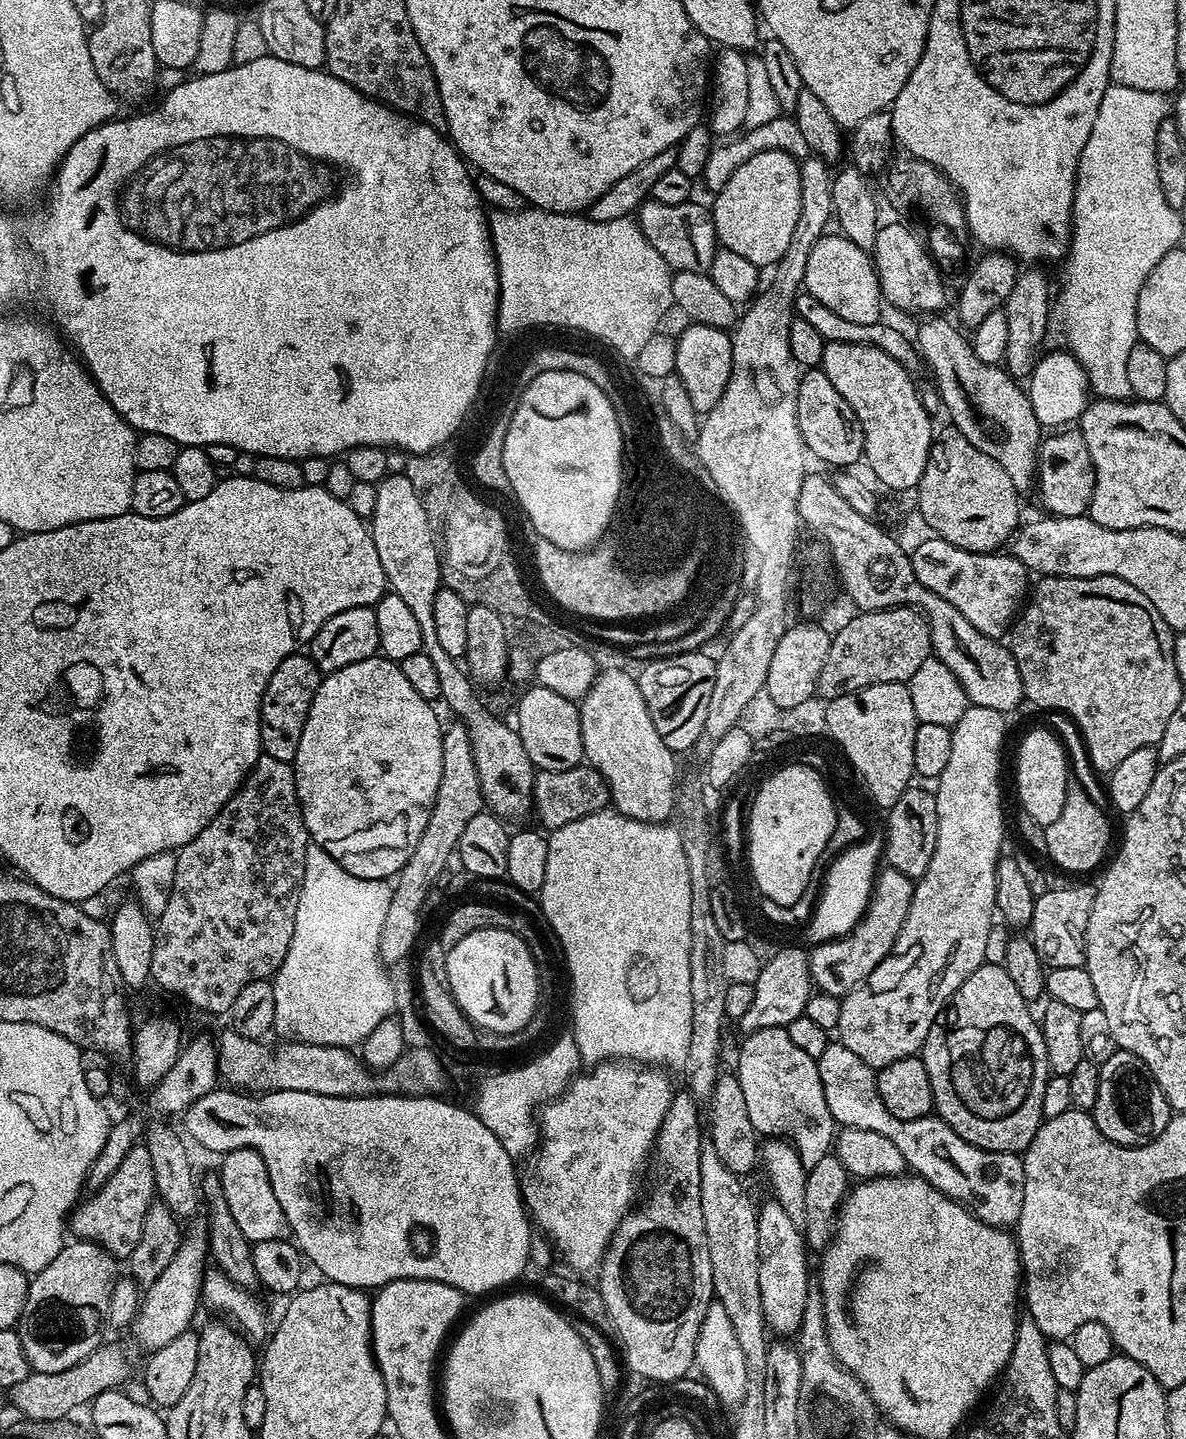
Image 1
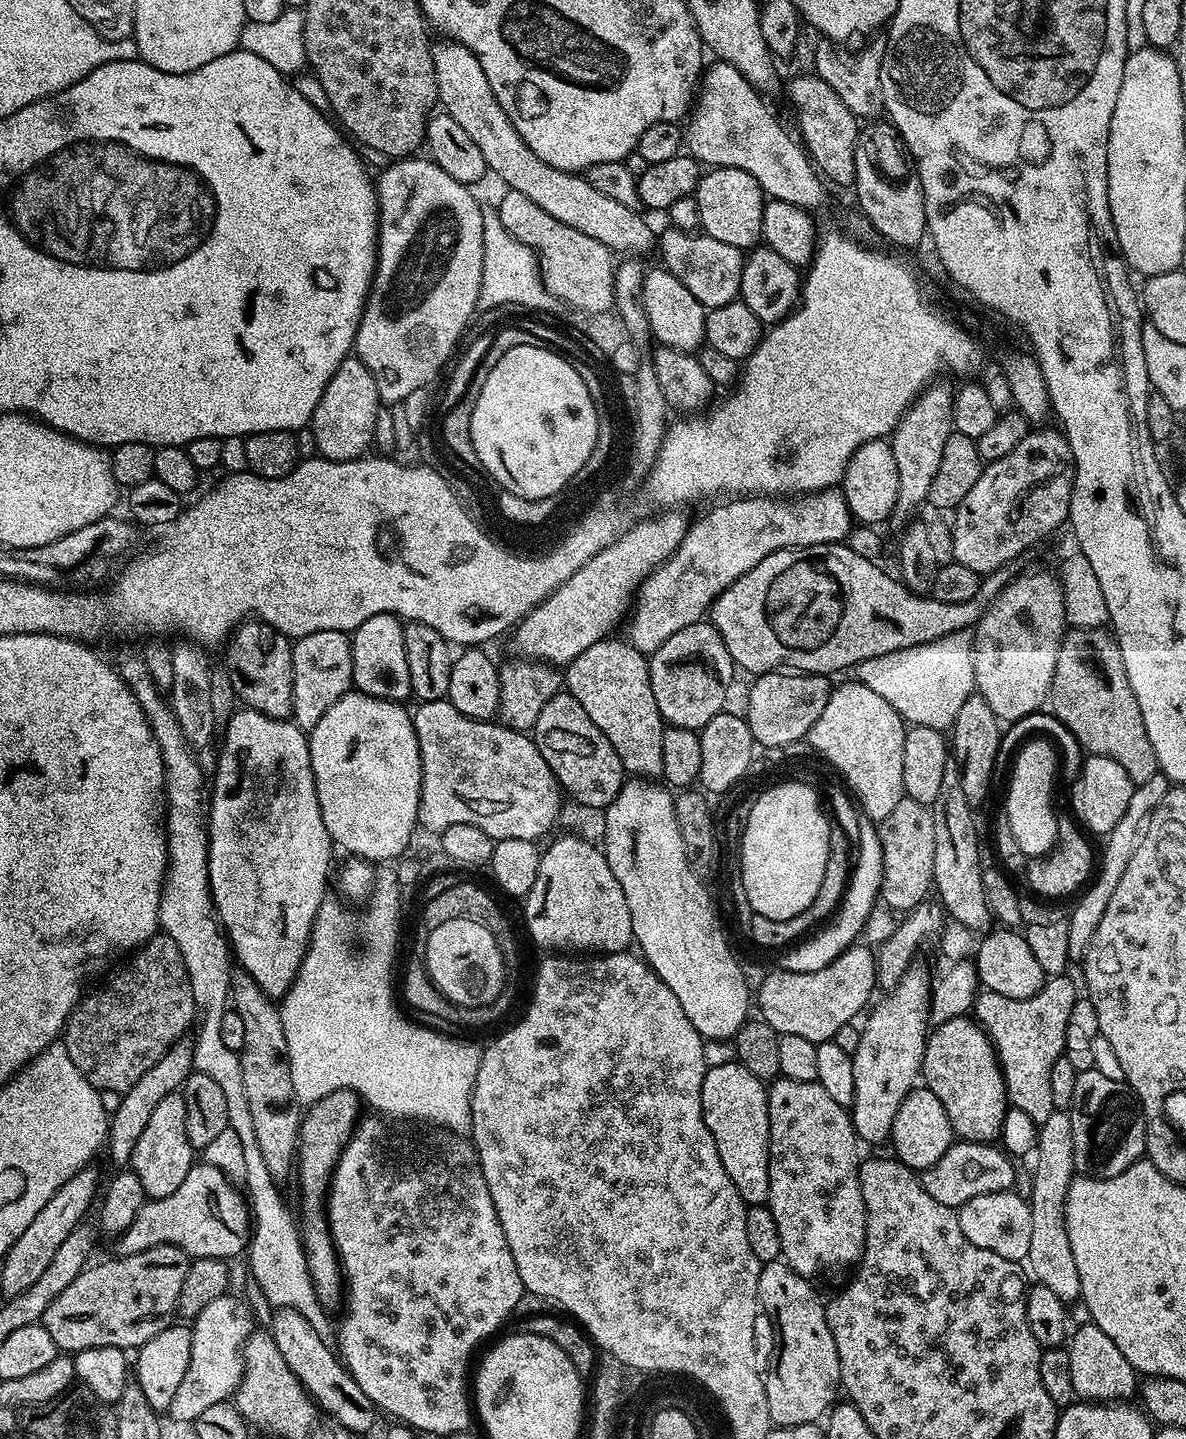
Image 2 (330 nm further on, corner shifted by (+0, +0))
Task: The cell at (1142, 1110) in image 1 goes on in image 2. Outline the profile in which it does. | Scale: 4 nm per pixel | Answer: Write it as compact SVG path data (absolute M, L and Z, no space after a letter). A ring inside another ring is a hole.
M1094 1067L1076 1073L1070 1109L1076 1171L1095 1180L1114 1178L1114 1174L1122 1174L1122 1170L1144 1156L1144 1112L1140 1109L1140 1099L1123 1079L1100 1071Z

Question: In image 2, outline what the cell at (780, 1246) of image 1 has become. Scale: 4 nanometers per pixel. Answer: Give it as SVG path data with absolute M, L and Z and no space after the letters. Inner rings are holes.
M738 1062L732 1064L716 1064L707 1069L702 1082L702 1118L706 1122L706 1130L714 1138L714 1146L718 1150L718 1158L722 1158L722 1166L726 1166L726 1174L730 1174L730 1182L738 1190L745 1202L767 1204L770 1194L770 1170L768 1169L768 1089L765 1081L759 1080L746 1066Z

